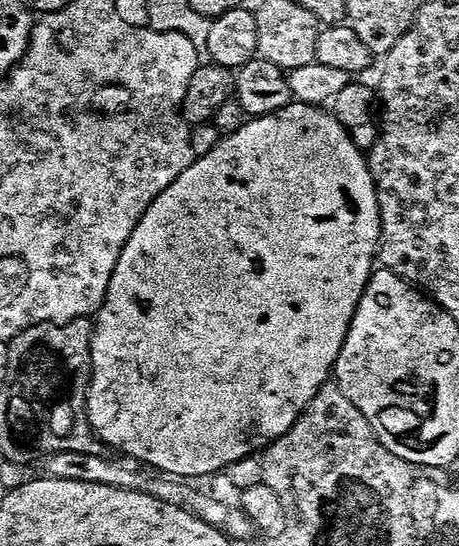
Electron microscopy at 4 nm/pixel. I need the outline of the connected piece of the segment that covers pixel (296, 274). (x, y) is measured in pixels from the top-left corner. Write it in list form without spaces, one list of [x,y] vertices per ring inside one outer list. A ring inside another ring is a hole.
[[[292,102],[285,105],[284,108],[278,108],[276,112],[270,112],[268,116],[252,116],[244,119],[243,124],[237,130],[220,135],[217,146],[213,146],[213,150],[209,150],[209,154],[194,157],[190,166],[181,170],[181,174],[177,174],[177,178],[173,178],[173,182],[169,182],[169,186],[165,186],[165,190],[161,190],[161,194],[157,194],[157,198],[153,198],[153,202],[145,210],[145,214],[141,214],[137,226],[133,226],[133,234],[129,234],[129,238],[117,258],[117,266],[113,266],[113,274],[109,278],[105,298],[101,302],[99,311],[93,317],[91,330],[91,380],[87,383],[87,417],[91,423],[91,429],[95,431],[101,443],[108,449],[116,448],[119,451],[116,453],[138,461],[148,468],[156,468],[159,472],[177,474],[184,478],[207,476],[210,472],[222,473],[223,468],[229,462],[235,462],[237,458],[245,458],[258,453],[268,444],[273,443],[281,434],[285,434],[285,430],[289,430],[289,426],[293,426],[293,422],[303,412],[304,406],[311,401],[313,394],[317,394],[321,385],[328,383],[329,373],[335,367],[335,359],[345,342],[347,328],[351,325],[357,302],[372,274],[378,251],[379,207],[377,206],[375,183],[367,165],[367,157],[364,149],[357,147],[351,141],[350,132],[343,127],[342,122],[337,119],[334,112],[317,104]]]

